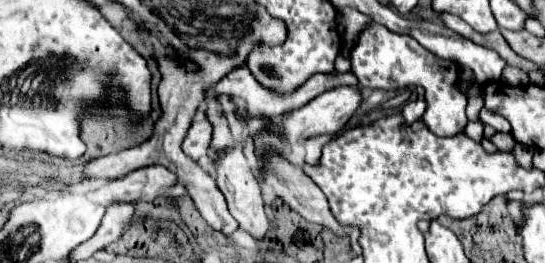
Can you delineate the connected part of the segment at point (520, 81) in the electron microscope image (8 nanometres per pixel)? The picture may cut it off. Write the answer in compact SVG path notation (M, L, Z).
M507 67L507 71L503 71L503 81L507 81L509 85L515 85L515 87L529 85L527 75L521 69L517 69L517 67Z

